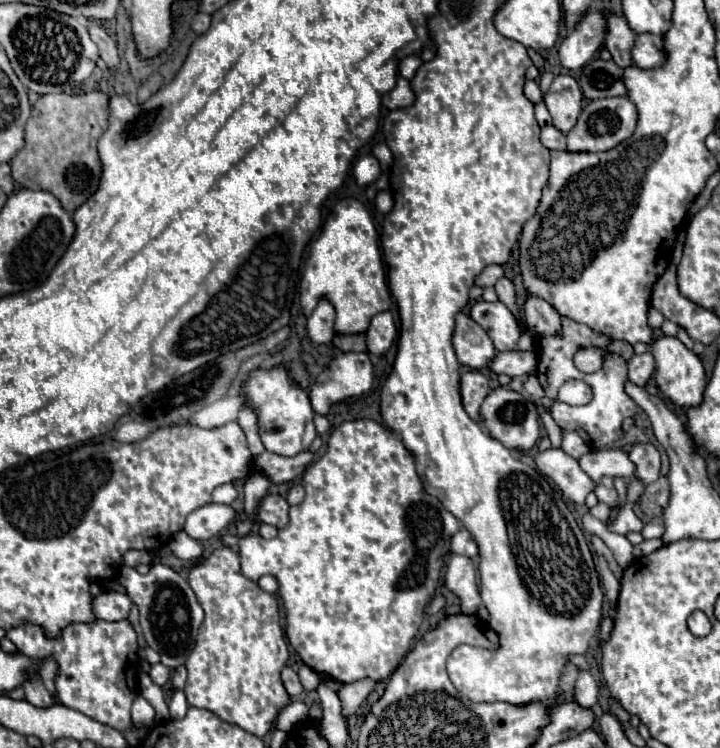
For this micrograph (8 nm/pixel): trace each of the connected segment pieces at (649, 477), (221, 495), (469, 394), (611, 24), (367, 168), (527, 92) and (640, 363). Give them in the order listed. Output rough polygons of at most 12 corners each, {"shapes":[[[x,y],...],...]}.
{"shapes":[[[634,444],[636,478],[650,484],[660,476],[660,452]],[[222,484],[214,490],[212,500],[218,504],[232,504],[236,488]],[[464,372],[462,402],[474,422],[482,422],[480,404],[490,392],[486,376]],[[606,16],[604,46],[618,66],[630,66],[634,32],[624,16]],[[362,156],[354,164],[354,178],[360,186],[380,176],[380,162]],[[534,80],[526,82],[524,96],[532,104],[542,100],[542,92]],[[650,352],[628,360],[628,380],[644,386],[654,372]]]}

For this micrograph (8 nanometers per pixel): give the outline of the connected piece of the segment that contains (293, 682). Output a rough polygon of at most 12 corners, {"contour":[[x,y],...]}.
{"contour":[[290,666],[280,678],[292,698],[302,694],[302,684]]}

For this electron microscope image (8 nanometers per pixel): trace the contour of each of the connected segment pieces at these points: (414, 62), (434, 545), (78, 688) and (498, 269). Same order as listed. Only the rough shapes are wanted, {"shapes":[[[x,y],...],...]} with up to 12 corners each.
{"shapes":[[[406,56],[400,60],[400,74],[408,80],[420,68],[420,56]],[[330,434],[276,538],[286,636],[342,682],[396,670],[460,522],[400,438]],[[132,624],[38,626],[6,634],[60,666],[58,698],[120,732],[132,726]],[[490,264],[476,276],[480,288],[494,286],[504,276],[502,266]]]}

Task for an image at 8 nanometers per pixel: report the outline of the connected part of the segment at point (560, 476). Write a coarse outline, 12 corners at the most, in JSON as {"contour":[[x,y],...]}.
{"contour":[[562,450],[536,452],[534,462],[576,504],[594,480]]}

